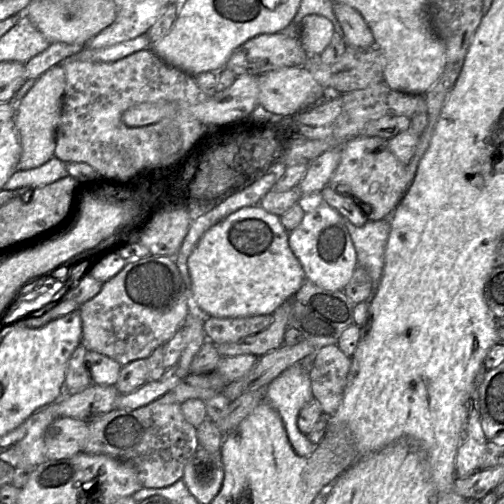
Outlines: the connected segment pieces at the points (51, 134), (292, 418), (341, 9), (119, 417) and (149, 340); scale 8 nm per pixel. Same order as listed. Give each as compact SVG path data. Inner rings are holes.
M56 65L37 78L33 87L17 104L14 124L22 147L18 170L29 170L39 167L54 156L65 85L65 72L62 66Z
M304 358L285 369L267 387L266 401L279 414L288 440L299 457L307 458L315 449L297 426L300 410L313 398L310 380L310 359Z
M333 3L335 16L343 31L346 46L370 47L375 45L372 31L362 15L344 3Z
M167 393L143 407L134 410L114 409L98 419L88 422L89 434L82 452L110 456L131 466L144 488L163 488L181 480L189 460L199 448L196 428L186 421L181 404L172 393Z
M149 255L136 262L126 264L126 266L116 276L103 284L100 292L95 297L80 305L79 313L82 320L81 344L87 349L87 351L101 353L117 361L121 366L125 366L139 359L148 359L159 346L165 345L173 338L176 332L182 328L185 319L189 314L189 300L185 283L178 267L173 261L173 258Z

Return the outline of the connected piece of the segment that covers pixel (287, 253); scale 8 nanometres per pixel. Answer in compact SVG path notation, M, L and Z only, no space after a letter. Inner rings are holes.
M260 206L243 207L212 226L201 237L187 262L195 308L205 317L238 318L273 315L284 302L291 301L306 279L299 260L289 247L288 233L279 216Z

